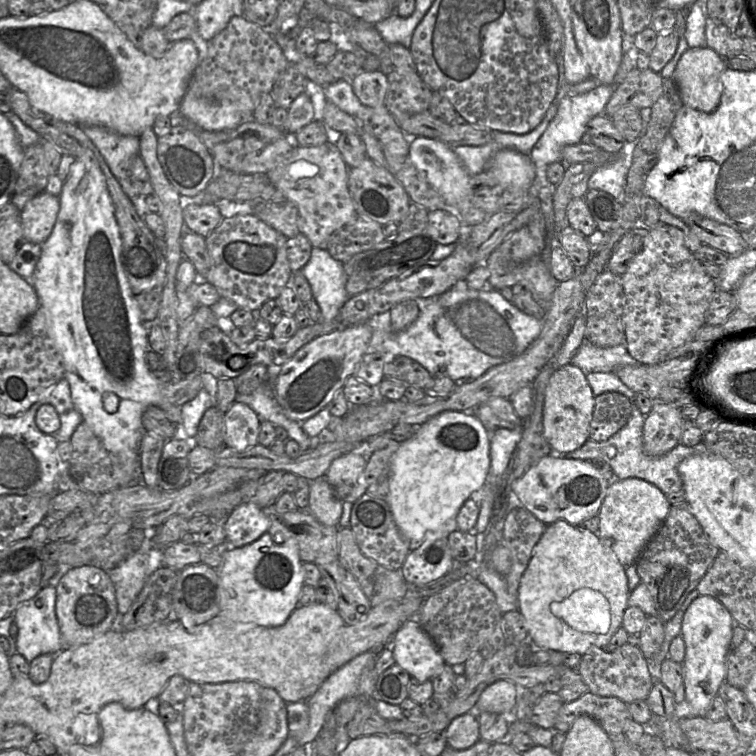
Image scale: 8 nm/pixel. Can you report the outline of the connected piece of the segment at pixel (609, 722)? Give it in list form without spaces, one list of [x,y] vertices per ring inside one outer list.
[[[587,692],[577,700],[561,706],[554,729],[566,734],[581,715],[593,718],[609,737],[624,734],[624,726],[631,718],[627,704],[620,699]]]

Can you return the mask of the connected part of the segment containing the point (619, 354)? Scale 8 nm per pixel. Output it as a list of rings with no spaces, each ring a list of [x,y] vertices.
[[[586,338],[570,364],[588,373],[613,373],[617,368],[640,364],[628,352],[624,344],[614,347],[597,347]]]

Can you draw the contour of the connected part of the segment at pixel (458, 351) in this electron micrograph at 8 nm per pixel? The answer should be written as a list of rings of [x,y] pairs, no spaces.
[[[465,280],[459,281],[445,293],[421,300],[417,319],[405,330],[394,331],[390,312],[376,314],[366,322],[371,328],[371,339],[367,353],[381,352],[388,357],[405,356],[417,361],[432,376],[445,375],[453,381],[462,378],[476,379],[490,368],[510,362],[520,356],[540,335],[544,320],[521,312],[506,300],[499,291],[470,289]]]

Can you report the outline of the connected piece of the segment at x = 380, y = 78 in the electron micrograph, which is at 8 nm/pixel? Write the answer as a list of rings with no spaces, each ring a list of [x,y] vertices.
[[[380,70],[360,71],[351,79],[351,85],[363,105],[373,108],[385,105],[388,81]]]

